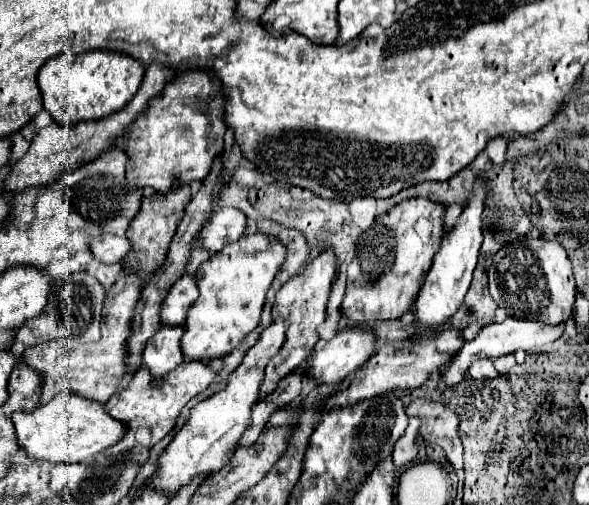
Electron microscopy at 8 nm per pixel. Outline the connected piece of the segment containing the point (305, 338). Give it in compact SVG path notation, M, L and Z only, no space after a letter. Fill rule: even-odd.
M328 247L312 263L306 265L302 275L292 277L276 293L276 301L274 301L274 307L272 307L272 321L276 321L276 319L284 319L286 321L286 325L288 325L286 327L286 341L284 341L280 353L266 367L266 377L264 377L264 383L260 387L260 401L266 399L276 389L278 381L282 381L296 367L300 367L302 361L306 361L308 355L312 353L312 347L318 341L318 331L316 329L326 319L326 303L328 303L328 297L330 297L334 273L336 273L334 251Z

